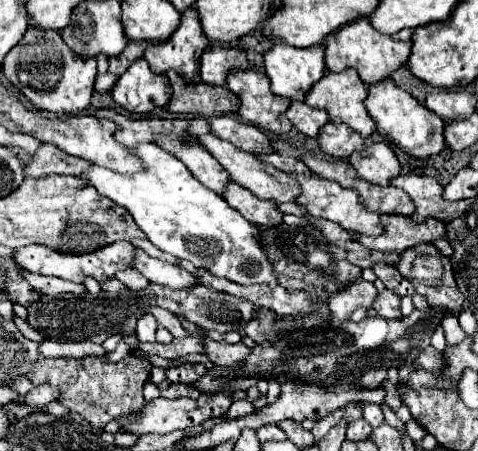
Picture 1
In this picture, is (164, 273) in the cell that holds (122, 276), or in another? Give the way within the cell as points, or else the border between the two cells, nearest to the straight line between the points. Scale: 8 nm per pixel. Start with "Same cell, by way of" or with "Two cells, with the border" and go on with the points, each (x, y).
Two cells, with the border (134, 267), (135, 269), (139, 270), (150, 281), (150, 284)

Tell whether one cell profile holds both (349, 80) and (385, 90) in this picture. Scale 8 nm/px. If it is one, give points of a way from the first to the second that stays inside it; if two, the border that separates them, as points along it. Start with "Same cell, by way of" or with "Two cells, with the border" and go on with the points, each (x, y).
Two cells, with the border (368, 86), (368, 95), (366, 98), (365, 107), (367, 108), (369, 115), (376, 121), (376, 131)

